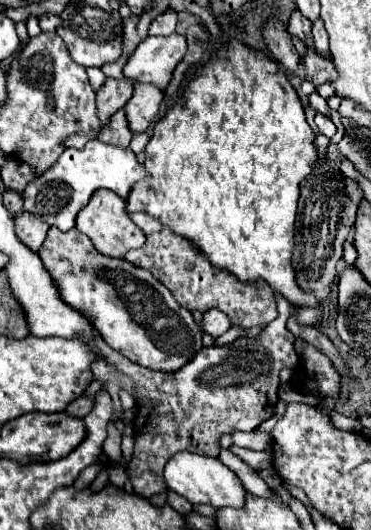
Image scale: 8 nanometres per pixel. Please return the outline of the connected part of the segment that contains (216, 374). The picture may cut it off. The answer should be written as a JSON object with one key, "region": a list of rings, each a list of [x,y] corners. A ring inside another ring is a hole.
{"region":[[[291,305],[285,309],[285,315],[281,315],[281,307],[279,307],[279,317],[273,323],[269,323],[257,337],[253,337],[253,339],[241,337],[241,339],[237,339],[229,345],[223,345],[223,347],[203,347],[187,365],[183,365],[181,369],[177,369],[173,373],[151,371],[151,369],[145,369],[141,365],[135,365],[135,363],[127,361],[123,355],[113,351],[111,347],[103,347],[103,339],[95,331],[97,347],[103,353],[103,357],[107,361],[111,361],[113,365],[117,365],[125,375],[129,375],[133,379],[137,405],[143,407],[143,409],[149,409],[147,417],[141,411],[137,413],[137,419],[135,419],[135,451],[133,451],[133,459],[127,467],[129,479],[131,479],[133,489],[135,489],[137,495],[151,497],[155,493],[165,493],[167,491],[167,485],[163,483],[163,467],[175,453],[191,451],[191,453],[201,453],[201,455],[215,457],[221,449],[219,447],[219,437],[223,433],[253,431],[265,419],[273,417],[275,405],[279,401],[279,385],[281,385],[279,371],[285,369],[285,367],[295,369],[297,363],[299,363],[299,357],[293,349],[295,337],[285,327],[289,315],[291,315]]]}

